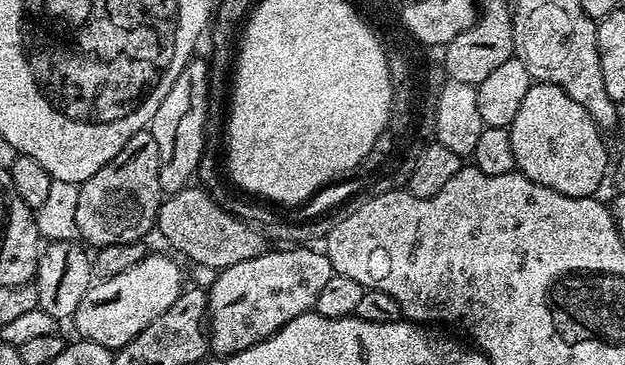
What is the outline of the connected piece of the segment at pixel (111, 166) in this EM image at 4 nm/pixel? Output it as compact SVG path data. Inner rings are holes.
M148 130L132 134L132 138L120 146L120 154L116 154L112 162L104 162L92 178L80 185L76 202L78 235L87 245L94 244L95 249L120 242L145 241L146 235L155 231L163 199L156 138L152 138Z

